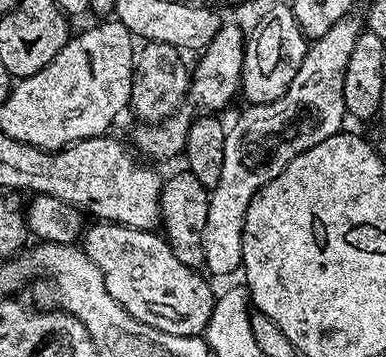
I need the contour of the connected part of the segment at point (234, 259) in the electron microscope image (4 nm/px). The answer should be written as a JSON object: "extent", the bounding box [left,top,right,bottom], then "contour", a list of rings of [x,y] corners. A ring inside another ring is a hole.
{"extent":[203,16,361,274],"contour":[[[355,16],[342,18],[325,36],[314,39],[307,47],[305,60],[289,92],[269,104],[248,105],[247,111],[232,126],[226,127],[225,160],[221,163],[221,180],[210,187],[209,216],[205,216],[203,247],[206,273],[231,274],[243,265],[243,229],[245,212],[255,193],[269,180],[281,176],[285,168],[301,152],[309,152],[321,140],[340,133],[344,129],[343,118],[348,117],[345,108],[345,68],[361,33],[361,22]]]}

